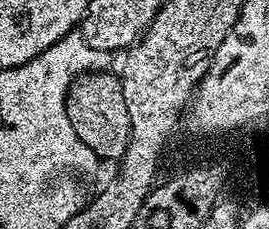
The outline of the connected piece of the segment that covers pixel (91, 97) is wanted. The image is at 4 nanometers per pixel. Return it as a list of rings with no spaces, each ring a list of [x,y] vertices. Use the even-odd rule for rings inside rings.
[[[90,71],[80,75],[70,85],[66,97],[66,113],[74,133],[95,153],[97,160],[123,160],[128,139],[132,136],[130,113],[126,113],[126,97],[122,97],[119,74],[107,71]]]

